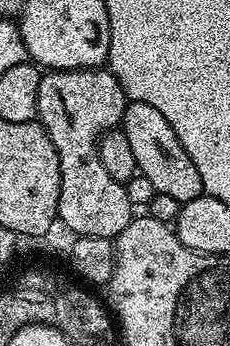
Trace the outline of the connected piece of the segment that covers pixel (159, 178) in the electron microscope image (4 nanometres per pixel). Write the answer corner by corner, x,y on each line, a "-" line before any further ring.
128,101
121,129
125,140
129,140
129,145
133,148
136,171
153,184
156,194
173,196
173,200
181,204
203,194
201,176
193,165
193,160
189,160
189,152
181,148
177,132
169,128
169,120
165,120
165,116
161,116
153,104

